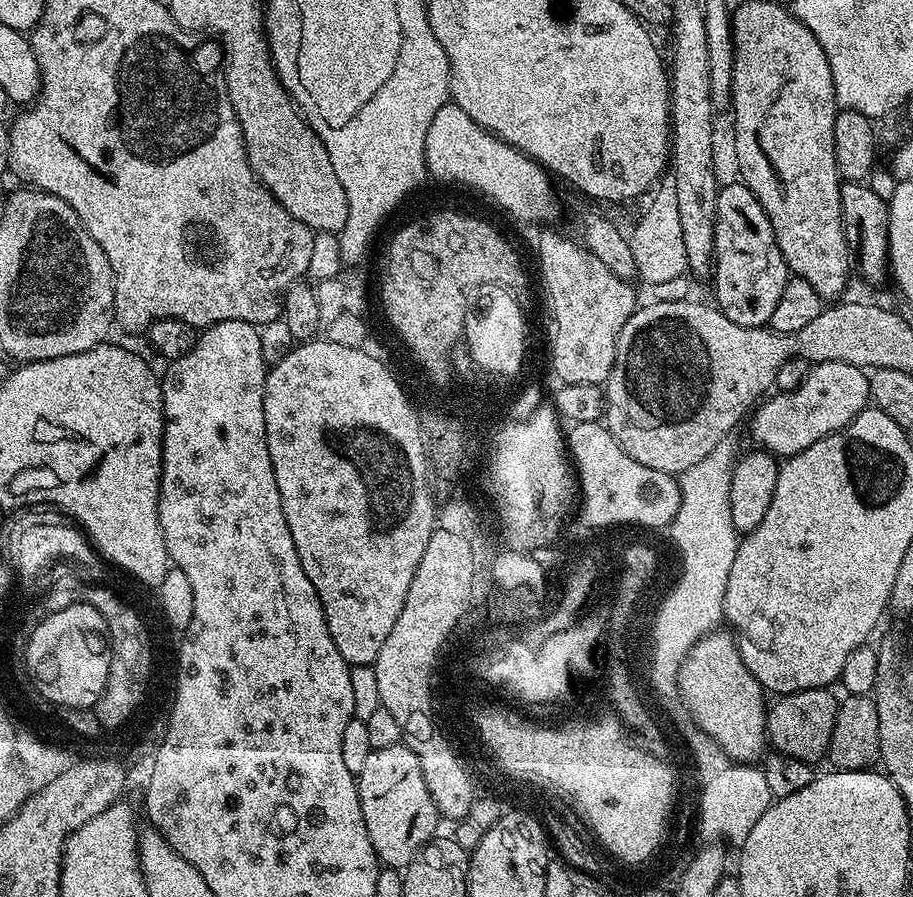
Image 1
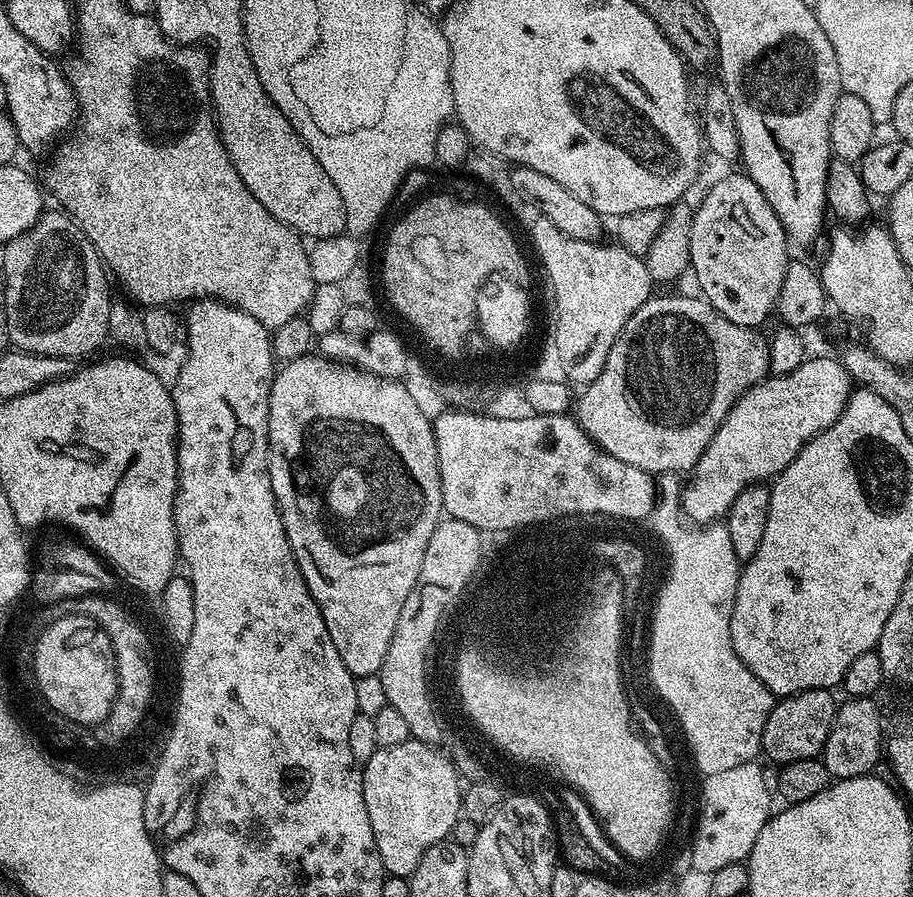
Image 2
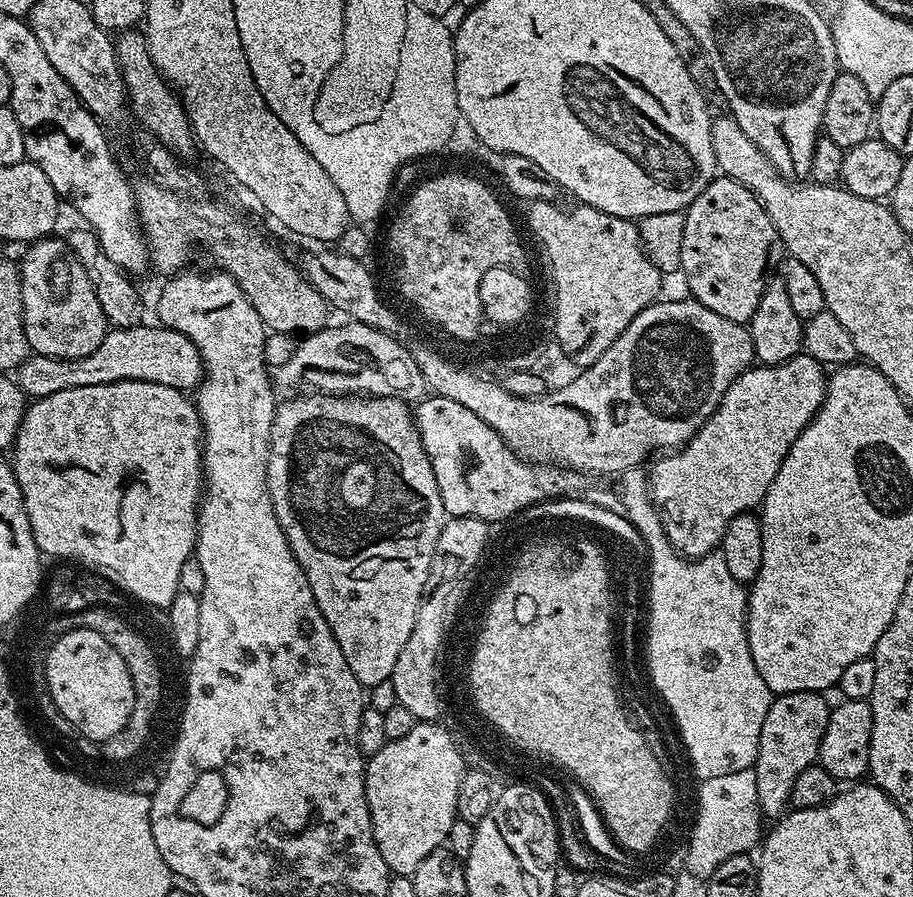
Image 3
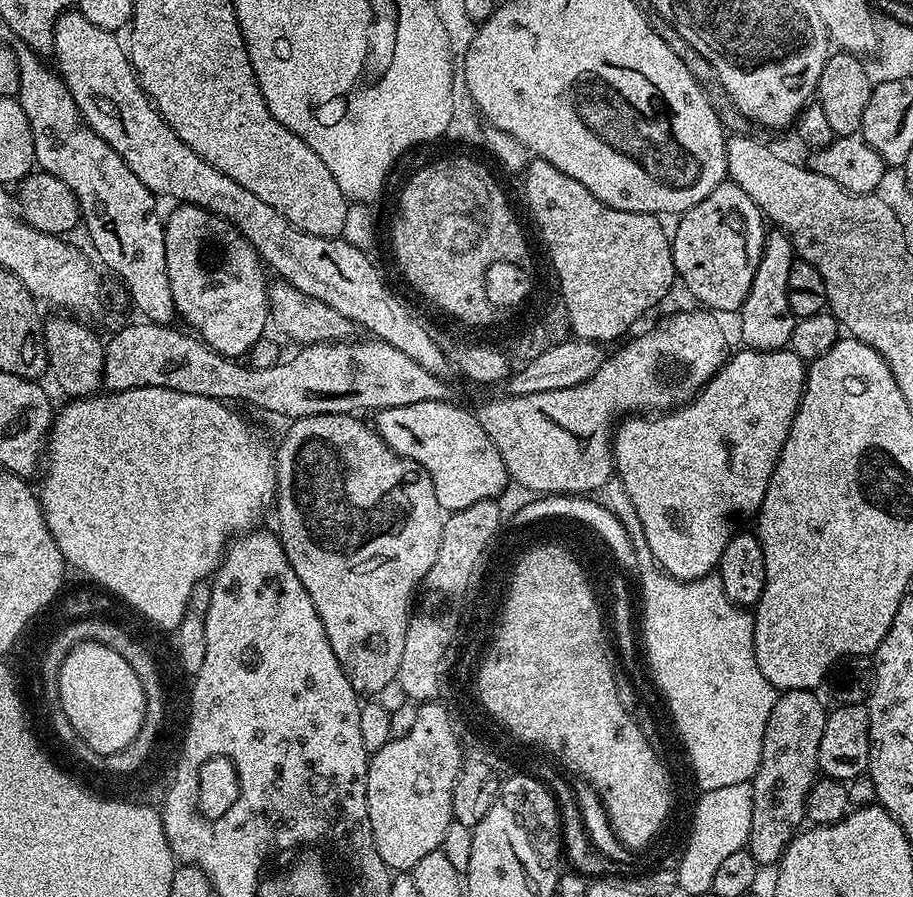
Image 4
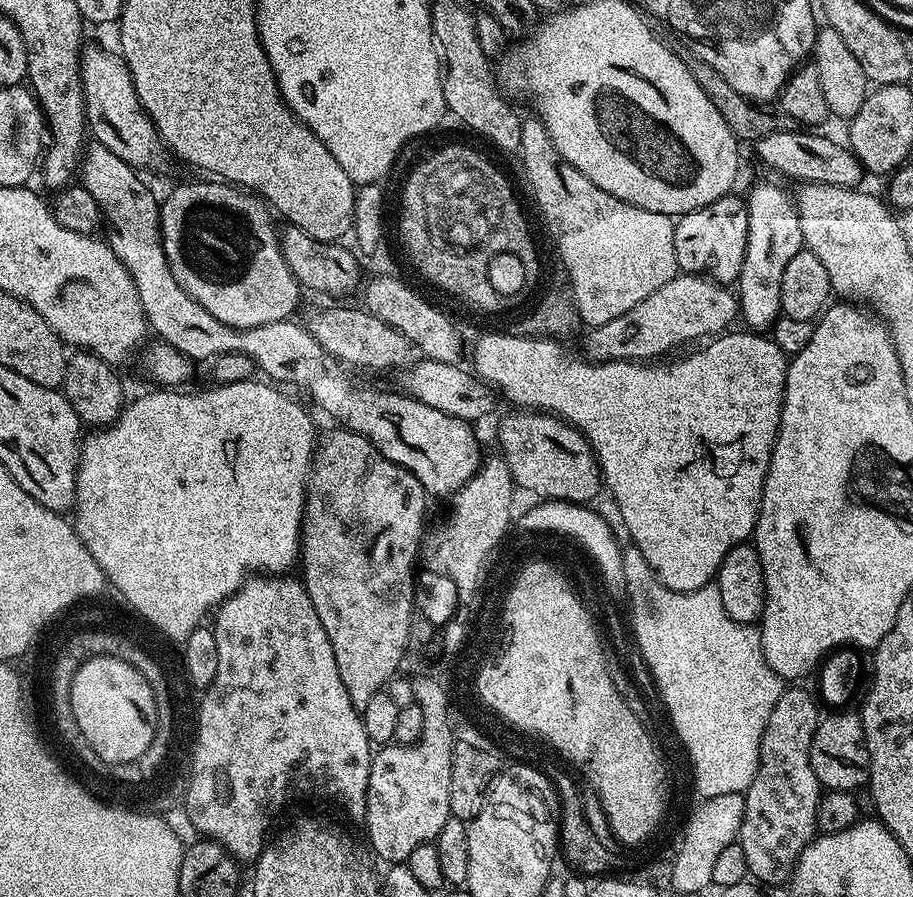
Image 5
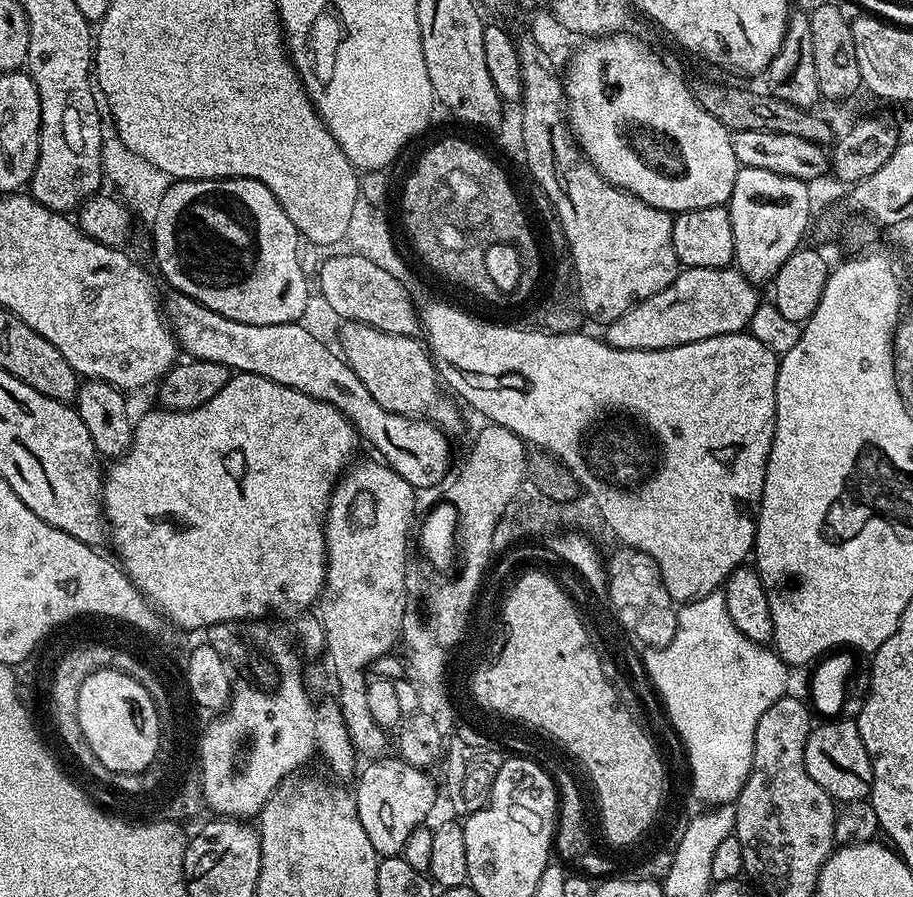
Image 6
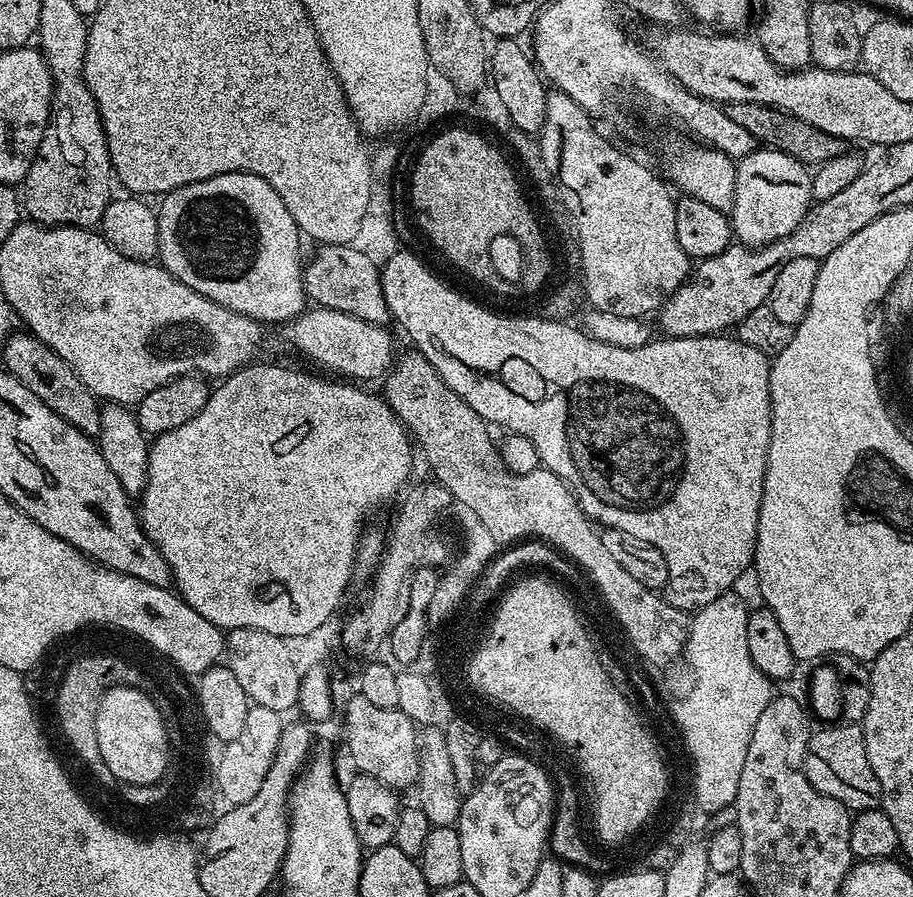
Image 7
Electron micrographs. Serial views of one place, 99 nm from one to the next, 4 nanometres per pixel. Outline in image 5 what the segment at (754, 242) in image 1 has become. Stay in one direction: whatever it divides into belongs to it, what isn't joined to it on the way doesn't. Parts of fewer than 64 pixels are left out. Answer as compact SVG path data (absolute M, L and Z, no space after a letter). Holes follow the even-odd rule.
M729 194L710 202L710 206L702 206L698 210L688 212L675 221L674 254L679 271L684 274L707 276L718 284L732 286L739 281L742 262L746 258L746 234L748 233L748 206L736 194Z

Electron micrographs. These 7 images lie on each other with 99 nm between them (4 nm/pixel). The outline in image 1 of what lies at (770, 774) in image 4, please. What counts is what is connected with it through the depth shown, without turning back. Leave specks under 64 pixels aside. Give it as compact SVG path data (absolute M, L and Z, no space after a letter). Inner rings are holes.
M811 688L801 692L781 695L780 700L768 710L767 739L777 753L795 760L813 762L823 761L828 755L830 734L834 730L834 718L838 707L838 696L828 688Z

